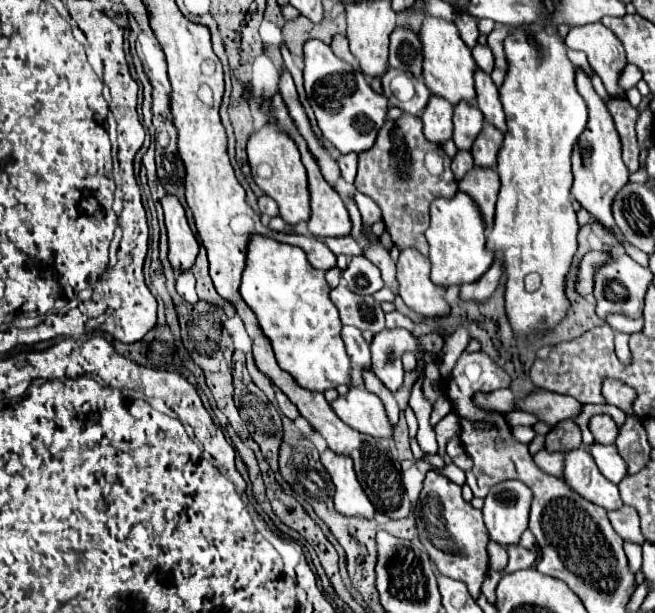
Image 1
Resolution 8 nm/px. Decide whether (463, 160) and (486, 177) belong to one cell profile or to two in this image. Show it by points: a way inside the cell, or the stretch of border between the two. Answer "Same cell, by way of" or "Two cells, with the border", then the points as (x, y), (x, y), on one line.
Two cells, with the border (458, 181), (460, 181), (475, 165)

